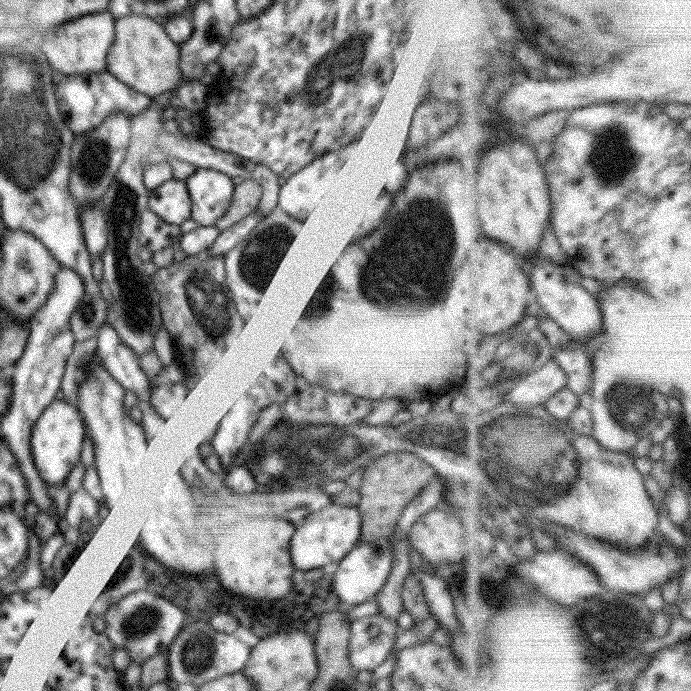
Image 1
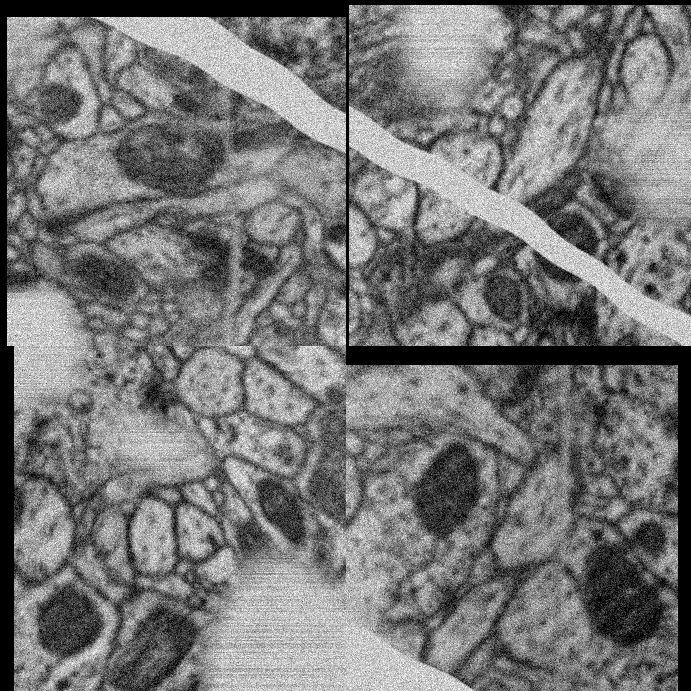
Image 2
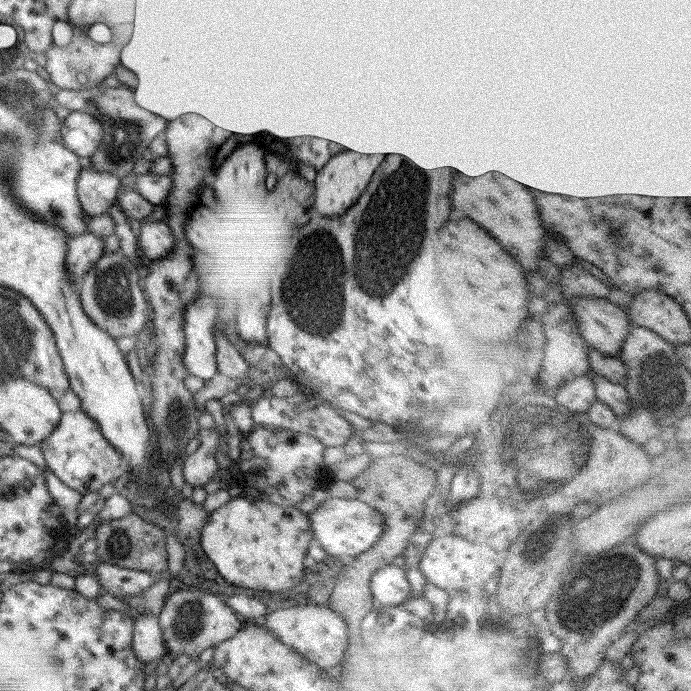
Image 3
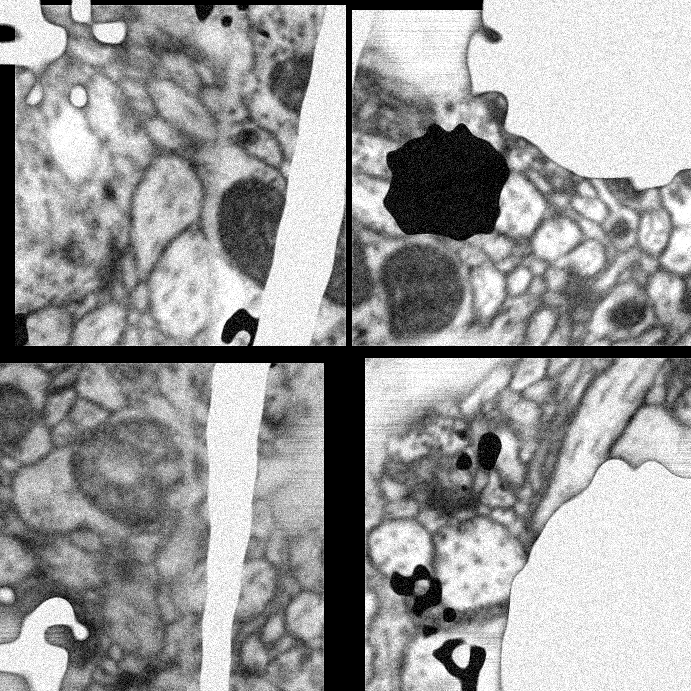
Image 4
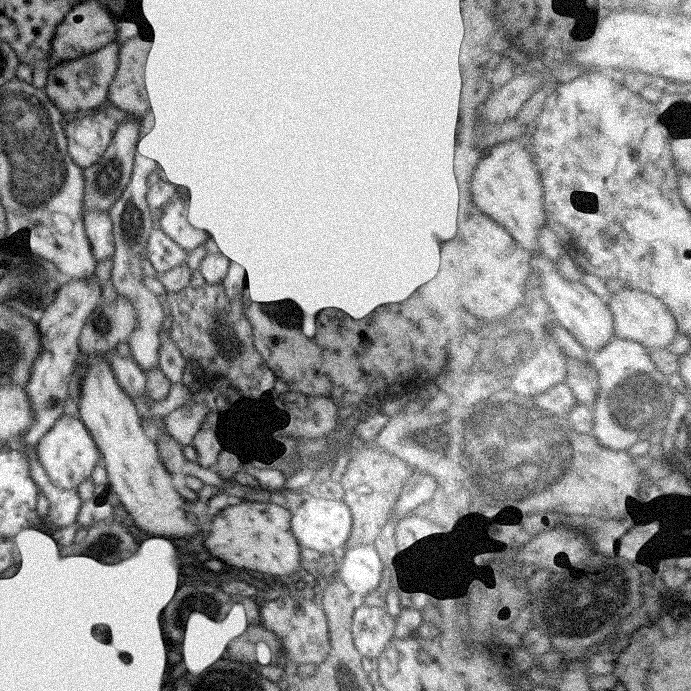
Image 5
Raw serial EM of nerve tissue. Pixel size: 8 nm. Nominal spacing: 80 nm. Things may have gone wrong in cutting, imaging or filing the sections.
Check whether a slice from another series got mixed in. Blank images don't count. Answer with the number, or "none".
none

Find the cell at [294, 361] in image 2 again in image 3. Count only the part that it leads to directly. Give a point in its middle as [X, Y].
[107, 0]

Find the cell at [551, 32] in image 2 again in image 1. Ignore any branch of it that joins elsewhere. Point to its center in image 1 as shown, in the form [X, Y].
[170, 401]

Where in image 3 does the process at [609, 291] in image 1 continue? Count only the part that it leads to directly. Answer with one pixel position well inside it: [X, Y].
[658, 310]

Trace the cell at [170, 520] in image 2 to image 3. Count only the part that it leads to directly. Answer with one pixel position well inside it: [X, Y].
[241, 185]

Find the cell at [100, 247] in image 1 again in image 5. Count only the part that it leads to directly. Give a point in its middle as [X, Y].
[99, 226]

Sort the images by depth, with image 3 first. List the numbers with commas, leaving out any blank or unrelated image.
3, 4, 5, 1, 2

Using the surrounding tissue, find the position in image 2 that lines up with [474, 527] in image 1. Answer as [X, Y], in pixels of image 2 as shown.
[233, 220]

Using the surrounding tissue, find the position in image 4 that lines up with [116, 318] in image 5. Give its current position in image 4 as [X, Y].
[624, 314]

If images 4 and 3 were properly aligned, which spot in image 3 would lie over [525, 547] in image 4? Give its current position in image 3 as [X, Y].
[196, 529]

